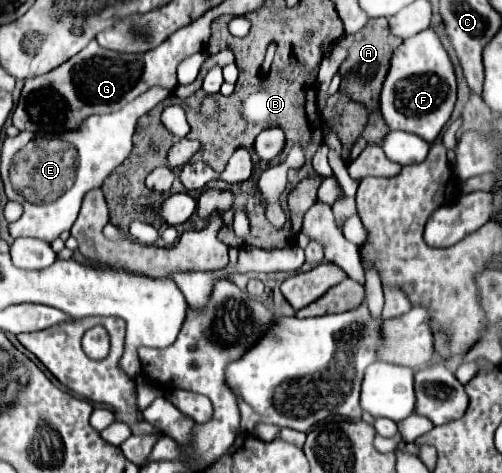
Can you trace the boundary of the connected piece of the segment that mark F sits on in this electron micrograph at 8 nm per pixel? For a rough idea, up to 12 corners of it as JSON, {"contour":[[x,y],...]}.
{"contour":[[432,27],[392,55],[380,95],[390,129],[434,143],[456,73]]}

